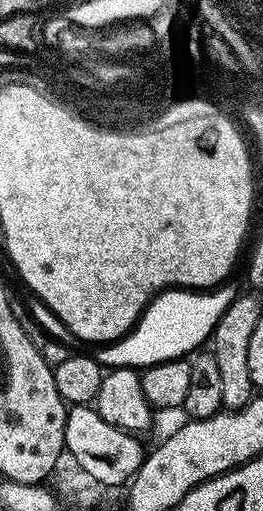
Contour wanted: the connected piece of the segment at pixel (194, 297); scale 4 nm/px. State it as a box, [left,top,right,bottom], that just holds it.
[96,275,239,367]

